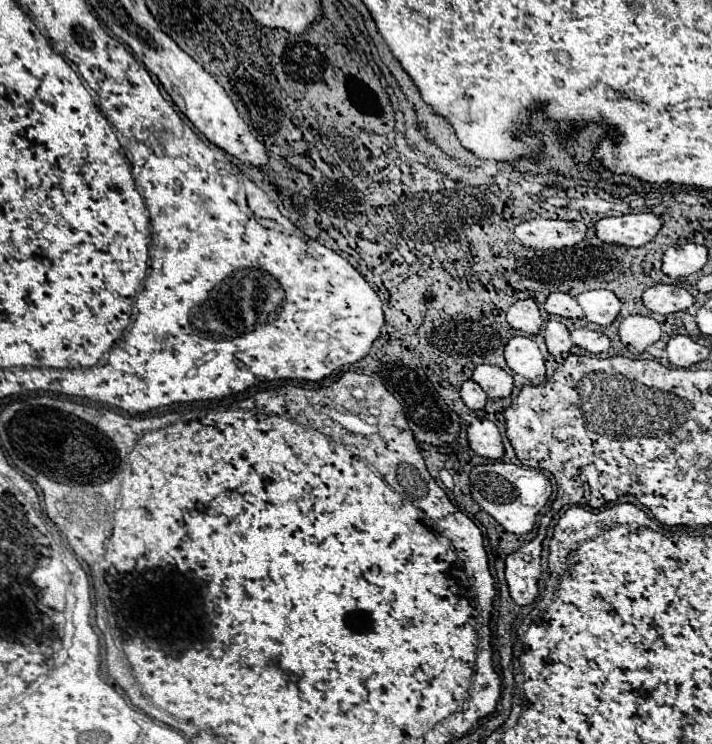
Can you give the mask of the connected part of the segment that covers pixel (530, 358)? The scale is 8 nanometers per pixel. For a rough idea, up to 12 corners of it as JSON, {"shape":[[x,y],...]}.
{"shape":[[528,336],[510,338],[504,358],[532,384],[546,381],[540,348]]}

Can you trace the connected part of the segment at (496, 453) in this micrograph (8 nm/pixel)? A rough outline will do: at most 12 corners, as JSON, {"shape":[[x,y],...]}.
{"shape":[[476,418],[468,426],[470,448],[488,460],[504,456],[496,424]]}

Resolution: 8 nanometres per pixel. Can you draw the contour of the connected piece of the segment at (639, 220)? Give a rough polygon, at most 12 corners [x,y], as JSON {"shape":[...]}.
{"shape":[[656,214],[602,218],[594,224],[606,244],[644,246],[662,226]]}

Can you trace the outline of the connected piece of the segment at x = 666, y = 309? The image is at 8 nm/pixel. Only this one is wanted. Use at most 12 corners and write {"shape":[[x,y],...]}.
{"shape":[[658,284],[642,294],[654,314],[688,310],[694,296],[680,286]]}

